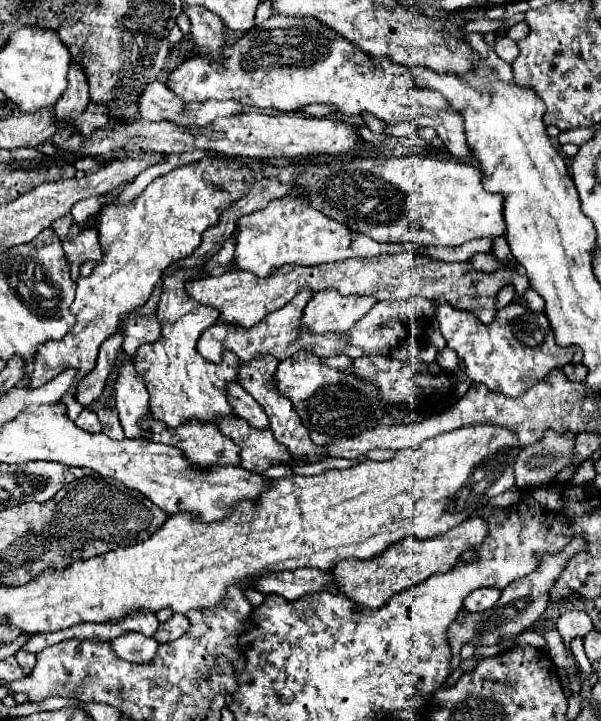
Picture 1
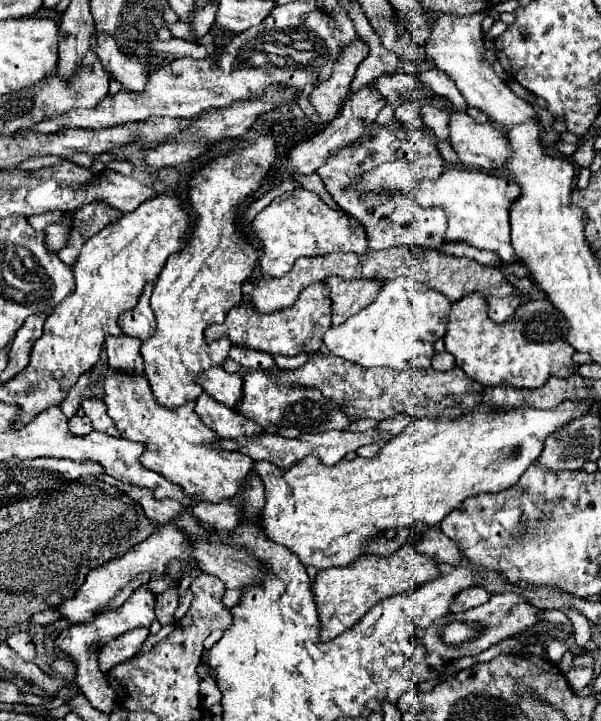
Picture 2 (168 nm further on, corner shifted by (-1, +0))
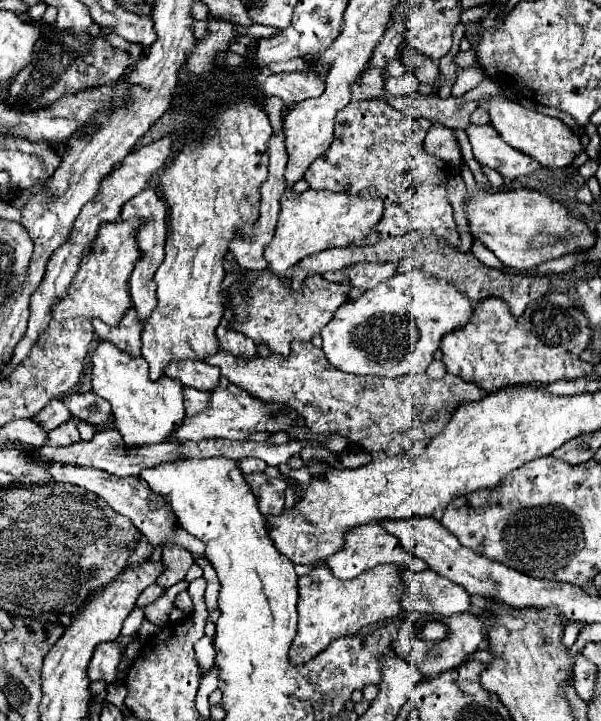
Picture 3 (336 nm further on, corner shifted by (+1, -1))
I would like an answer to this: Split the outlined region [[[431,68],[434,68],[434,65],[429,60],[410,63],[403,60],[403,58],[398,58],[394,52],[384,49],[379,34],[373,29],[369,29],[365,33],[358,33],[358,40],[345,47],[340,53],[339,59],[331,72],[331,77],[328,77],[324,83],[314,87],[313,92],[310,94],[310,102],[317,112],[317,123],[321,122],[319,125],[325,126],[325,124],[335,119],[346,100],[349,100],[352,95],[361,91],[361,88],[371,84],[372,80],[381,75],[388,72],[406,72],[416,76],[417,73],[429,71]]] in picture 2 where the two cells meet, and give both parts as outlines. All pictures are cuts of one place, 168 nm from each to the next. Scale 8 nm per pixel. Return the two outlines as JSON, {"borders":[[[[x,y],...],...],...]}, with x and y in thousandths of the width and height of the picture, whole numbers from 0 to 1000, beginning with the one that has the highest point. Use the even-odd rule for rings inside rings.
{"borders":[[[[614,40],[607,46],[596,46],[596,53],[602,54],[616,69],[612,79],[594,92],[576,139],[601,126],[601,122],[611,119],[611,117],[617,117],[619,111],[646,100],[676,100],[692,105],[694,101],[722,94],[722,90],[714,83],[682,87],[677,83],[671,83],[671,80],[662,80],[656,72],[639,68],[631,47],[621,40]]],[[[602,54],[591,55],[566,74],[551,107],[522,121],[516,141],[527,155],[527,171],[534,169],[531,173],[541,175],[562,160],[569,144],[576,141],[594,92],[612,79],[614,69],[614,64]]]]}

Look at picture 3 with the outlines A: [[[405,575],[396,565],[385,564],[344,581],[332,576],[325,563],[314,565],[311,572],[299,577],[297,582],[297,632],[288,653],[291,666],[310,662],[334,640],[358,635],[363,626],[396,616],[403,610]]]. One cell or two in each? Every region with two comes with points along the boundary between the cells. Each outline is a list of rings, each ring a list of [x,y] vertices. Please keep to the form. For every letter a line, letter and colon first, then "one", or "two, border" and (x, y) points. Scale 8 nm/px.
A: one

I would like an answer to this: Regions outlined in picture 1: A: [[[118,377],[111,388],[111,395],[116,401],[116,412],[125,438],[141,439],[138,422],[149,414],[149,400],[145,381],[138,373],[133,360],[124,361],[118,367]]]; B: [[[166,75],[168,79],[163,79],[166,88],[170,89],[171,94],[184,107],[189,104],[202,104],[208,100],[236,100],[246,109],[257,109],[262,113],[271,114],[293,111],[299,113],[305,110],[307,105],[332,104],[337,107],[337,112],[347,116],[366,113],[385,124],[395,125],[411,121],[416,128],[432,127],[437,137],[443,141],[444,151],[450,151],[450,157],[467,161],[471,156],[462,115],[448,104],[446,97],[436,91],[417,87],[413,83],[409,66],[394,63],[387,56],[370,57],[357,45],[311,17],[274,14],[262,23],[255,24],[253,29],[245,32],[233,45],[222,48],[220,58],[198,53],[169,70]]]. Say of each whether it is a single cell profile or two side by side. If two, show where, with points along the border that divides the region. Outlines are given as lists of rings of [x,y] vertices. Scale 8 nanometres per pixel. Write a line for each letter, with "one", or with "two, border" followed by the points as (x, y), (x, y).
A: one
B: one

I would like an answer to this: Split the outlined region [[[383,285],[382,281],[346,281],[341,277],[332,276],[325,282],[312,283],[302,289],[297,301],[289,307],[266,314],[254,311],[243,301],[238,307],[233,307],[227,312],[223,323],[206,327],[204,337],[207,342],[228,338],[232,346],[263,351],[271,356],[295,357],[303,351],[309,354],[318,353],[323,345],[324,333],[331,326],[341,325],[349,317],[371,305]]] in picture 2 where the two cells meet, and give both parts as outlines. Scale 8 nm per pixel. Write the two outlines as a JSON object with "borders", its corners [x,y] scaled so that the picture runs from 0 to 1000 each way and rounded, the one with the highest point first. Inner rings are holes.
{"borders":[[[[552,383],[541,388],[552,413],[551,452],[567,451],[617,423],[639,391],[626,388],[576,390]]],[[[541,391],[519,393],[502,401],[494,417],[456,434],[431,434],[404,417],[396,426],[378,433],[371,448],[343,454],[339,467],[344,474],[379,469],[386,480],[438,487],[451,494],[491,495],[504,487],[514,491],[529,490],[537,479],[539,462],[551,455],[551,424],[552,413],[546,395]]]]}

